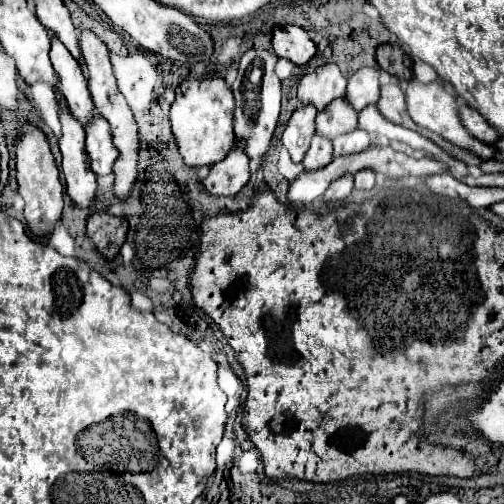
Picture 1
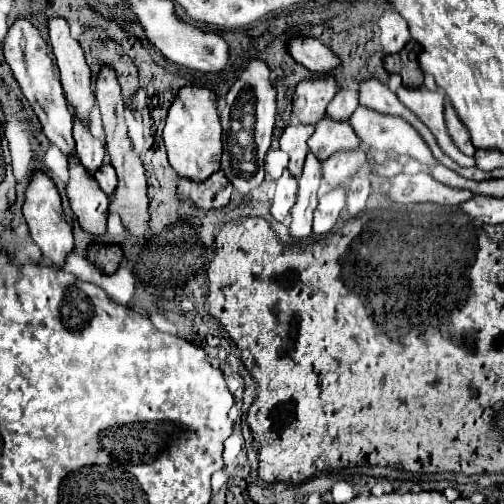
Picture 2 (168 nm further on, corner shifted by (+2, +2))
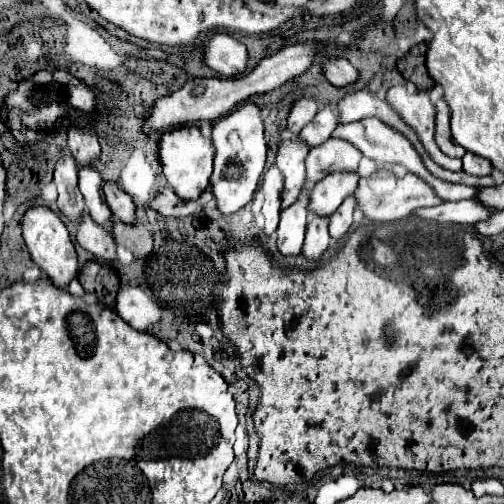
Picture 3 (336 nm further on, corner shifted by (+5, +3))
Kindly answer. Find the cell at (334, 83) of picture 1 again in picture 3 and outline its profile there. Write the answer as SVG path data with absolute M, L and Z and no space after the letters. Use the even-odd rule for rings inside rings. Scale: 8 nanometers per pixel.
M300 98L290 110L286 128L292 132L292 136L298 136L300 130L316 116L316 112L318 112L318 104L312 98Z

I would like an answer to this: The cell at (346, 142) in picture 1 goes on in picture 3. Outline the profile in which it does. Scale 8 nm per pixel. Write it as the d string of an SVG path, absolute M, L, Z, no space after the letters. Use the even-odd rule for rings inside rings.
M332 174L332 178L324 178L324 182L318 182L310 188L308 210L314 216L330 218L352 194L352 190L356 190L356 182L356 174Z

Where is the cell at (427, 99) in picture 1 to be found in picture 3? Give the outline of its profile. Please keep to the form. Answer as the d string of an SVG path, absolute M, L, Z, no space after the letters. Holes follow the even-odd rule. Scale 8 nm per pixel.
M394 86L388 90L386 100L392 106L392 110L416 132L418 140L422 142L422 146L428 150L430 158L438 166L452 170L452 172L462 170L460 160L448 158L446 154L442 154L442 150L434 142L434 114L436 114L436 110L424 92L410 94L404 86Z

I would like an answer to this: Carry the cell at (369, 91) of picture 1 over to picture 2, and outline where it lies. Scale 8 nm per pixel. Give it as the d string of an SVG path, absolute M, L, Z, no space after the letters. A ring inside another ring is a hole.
M339 89L335 99L327 107L327 115L335 119L349 119L353 111L359 107L359 91L357 89Z

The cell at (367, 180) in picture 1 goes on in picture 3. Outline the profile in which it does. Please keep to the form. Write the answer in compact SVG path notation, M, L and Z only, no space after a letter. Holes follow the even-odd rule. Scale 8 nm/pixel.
M348 196L344 200L344 204L336 210L336 214L332 214L332 218L330 218L328 230L330 230L332 240L342 240L348 234L348 230L352 226L352 212L354 212L352 210L352 196Z

